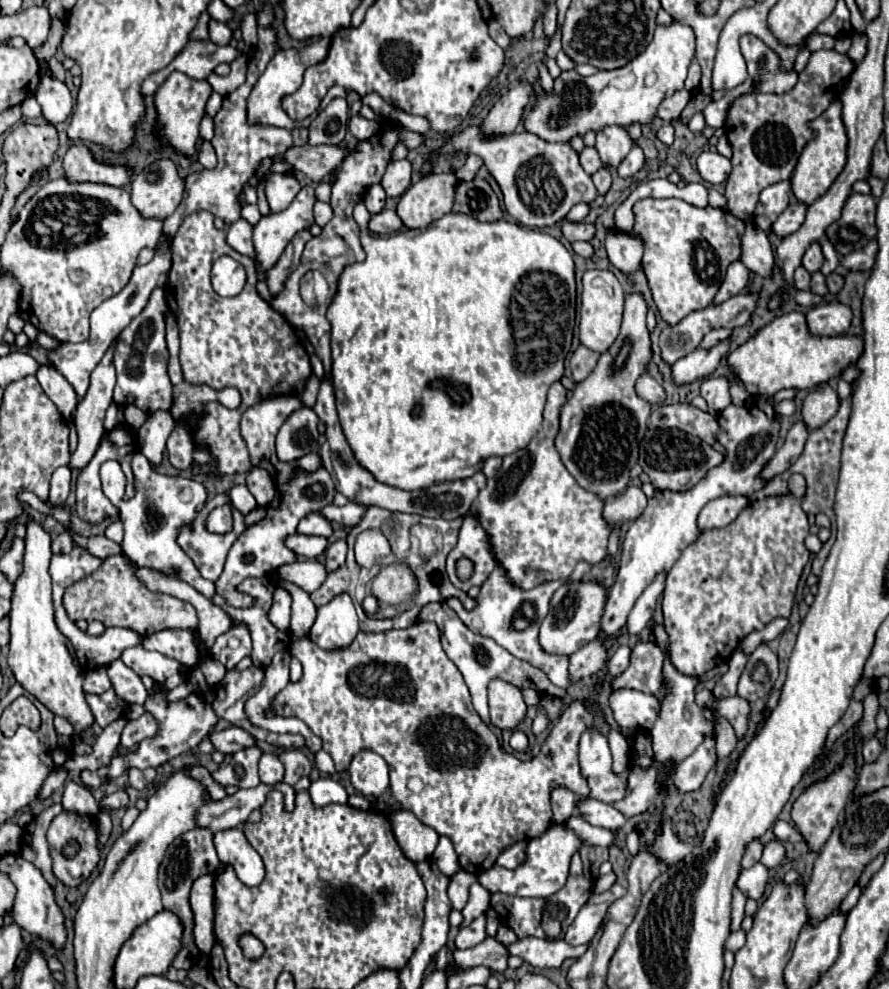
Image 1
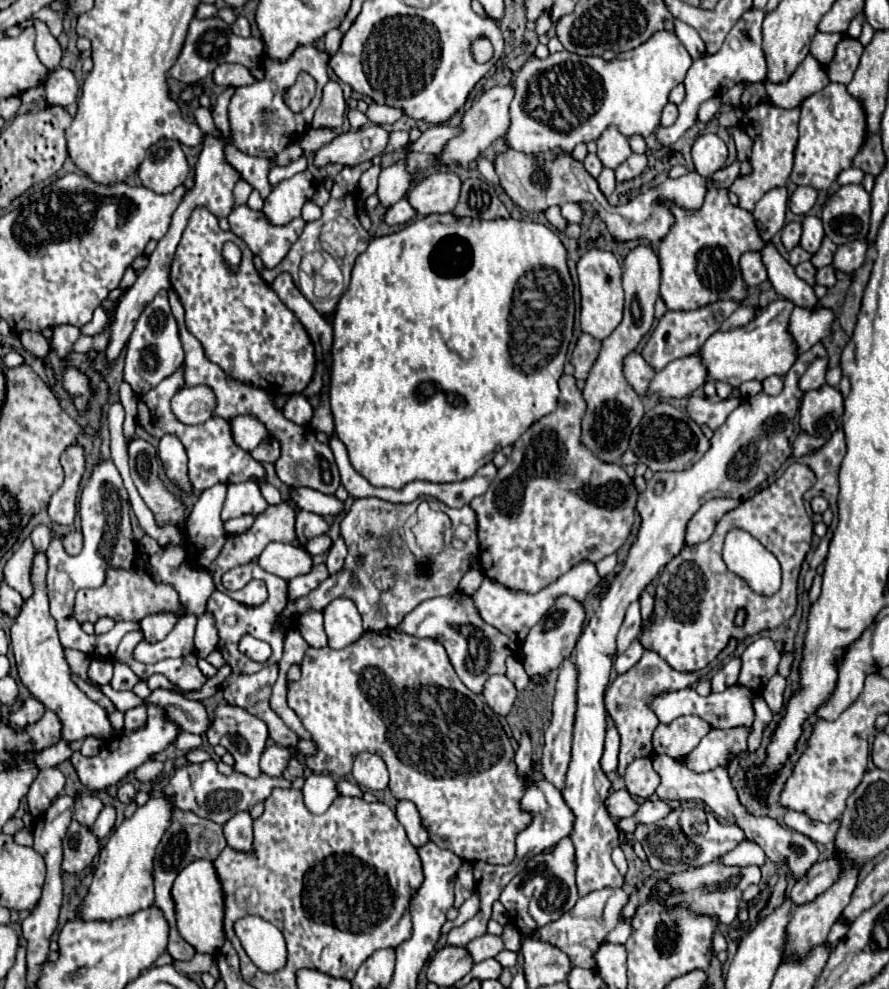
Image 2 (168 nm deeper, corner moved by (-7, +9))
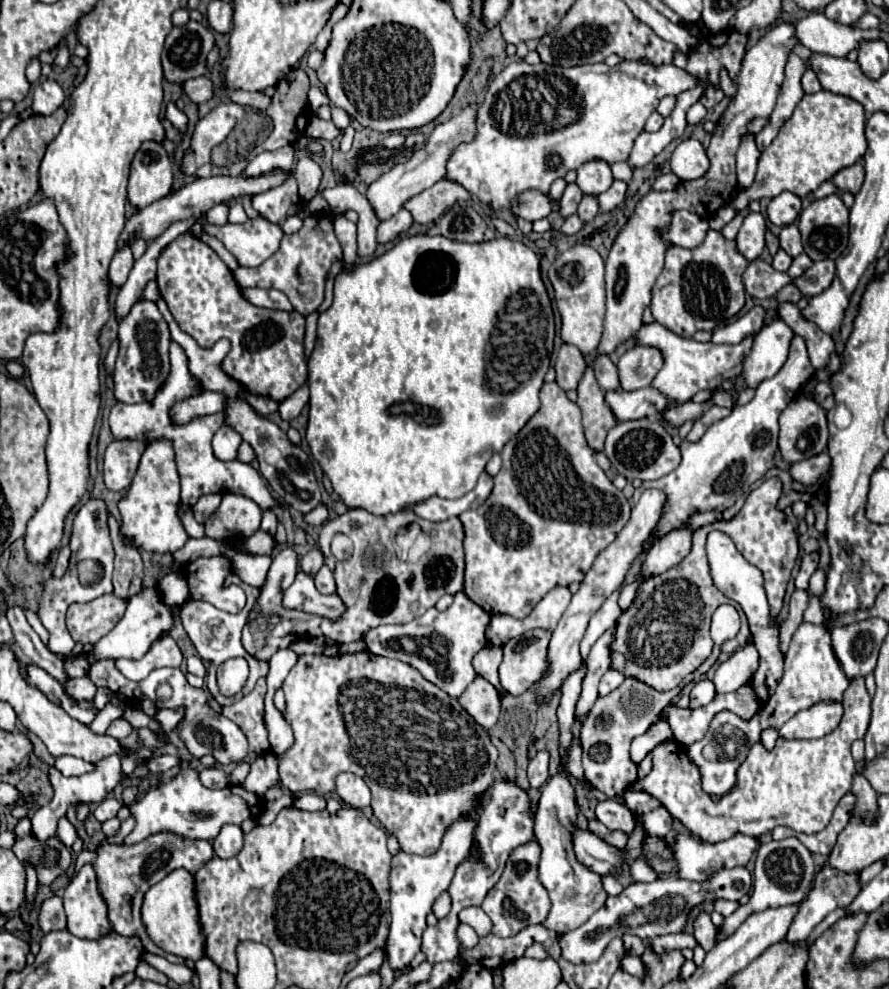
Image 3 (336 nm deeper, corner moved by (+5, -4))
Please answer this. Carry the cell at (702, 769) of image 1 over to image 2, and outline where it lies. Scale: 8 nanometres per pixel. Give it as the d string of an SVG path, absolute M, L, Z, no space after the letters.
M713 728L699 746L685 758L685 764L693 772L709 772L717 766L725 766L727 754L739 756L747 750L749 728Z

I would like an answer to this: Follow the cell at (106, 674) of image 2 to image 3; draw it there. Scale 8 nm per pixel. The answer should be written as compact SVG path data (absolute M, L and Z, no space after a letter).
M79 677L79 679L69 679L65 685L65 693L73 697L75 701L93 701L97 687L89 681L89 677Z

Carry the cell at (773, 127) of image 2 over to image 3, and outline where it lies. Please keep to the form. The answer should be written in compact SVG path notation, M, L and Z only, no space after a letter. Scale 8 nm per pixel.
M739 213L729 225L725 225L725 227L721 229L721 235L723 235L725 239L735 239L735 235L737 235L737 231L739 231L739 227L741 227L741 221L743 221L743 215Z

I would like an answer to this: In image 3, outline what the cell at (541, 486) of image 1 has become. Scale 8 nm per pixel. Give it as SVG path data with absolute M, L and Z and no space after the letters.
M543 383L541 387L541 393L539 393L539 399L541 399L541 407L539 411L525 423L525 427L513 437L507 441L507 445L503 447L501 451L501 457L503 457L503 467L501 471L495 475L495 487L493 487L493 493L489 495L489 499L479 505L477 509L469 509L465 513L459 515L459 519L463 521L465 525L465 595L481 605L487 613L491 615L511 615L511 617L527 617L533 607L553 589L553 587L567 587L571 583L579 583L583 579L583 575L591 569L593 565L593 559L597 557L597 553L601 553L613 539L615 535L625 527L625 523L629 521L629 501L625 499L625 495L607 479L607 475L603 473L603 469L597 465L595 461L595 451L589 449L587 441L585 441L585 435L583 435L583 427L581 427L581 411L579 407L567 399L565 391L557 385L557 383Z

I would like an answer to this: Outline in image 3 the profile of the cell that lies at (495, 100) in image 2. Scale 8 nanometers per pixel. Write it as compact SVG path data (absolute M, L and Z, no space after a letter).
M469 105L463 109L461 115L451 117L449 121L437 125L435 131L431 133L431 137L427 139L427 143L423 145L423 149L417 149L415 155L411 157L411 161L393 167L389 173L381 175L377 181L373 181L369 185L365 197L369 199L379 221L387 221L389 217L393 217L403 207L403 203L407 199L415 197L423 189L429 189L433 183L445 179L445 163L447 163L449 155L453 153L453 149L459 143L471 141L475 137L475 113L477 113L477 105Z

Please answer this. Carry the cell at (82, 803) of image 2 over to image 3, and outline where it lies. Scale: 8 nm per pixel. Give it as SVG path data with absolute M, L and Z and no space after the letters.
M63 817L63 819L59 821L59 825L57 825L57 839L59 839L63 845L67 845L67 847L71 847L73 841L77 839L75 827L73 827L65 817Z

